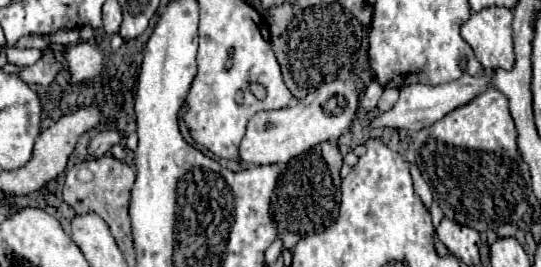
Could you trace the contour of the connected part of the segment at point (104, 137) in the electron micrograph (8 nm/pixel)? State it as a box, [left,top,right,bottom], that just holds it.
[90,130,124,158]

